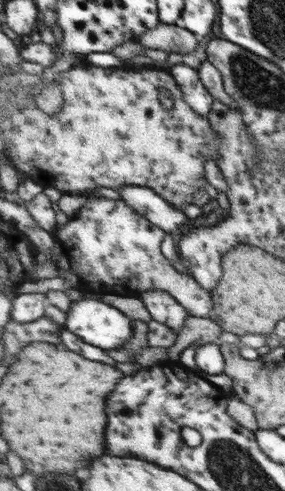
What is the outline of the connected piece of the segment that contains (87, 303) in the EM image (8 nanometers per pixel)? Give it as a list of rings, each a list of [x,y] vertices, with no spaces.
[[[86,293],[83,299],[72,303],[67,312],[67,323],[65,329],[82,337],[87,343],[103,349],[124,348],[133,337],[133,319],[129,318],[123,311],[105,303],[105,300],[95,297],[95,293]]]

